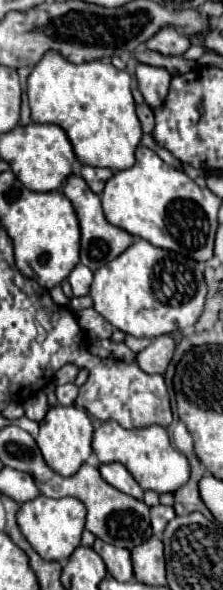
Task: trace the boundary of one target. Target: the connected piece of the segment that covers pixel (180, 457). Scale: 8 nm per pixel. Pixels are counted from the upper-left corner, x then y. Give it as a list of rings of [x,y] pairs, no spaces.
[[[105,421],[99,429],[95,429],[93,451],[99,463],[123,463],[143,489],[151,489],[159,495],[177,491],[189,479],[187,457],[171,445],[169,433],[161,425],[151,425],[147,429],[123,429],[115,421]]]

